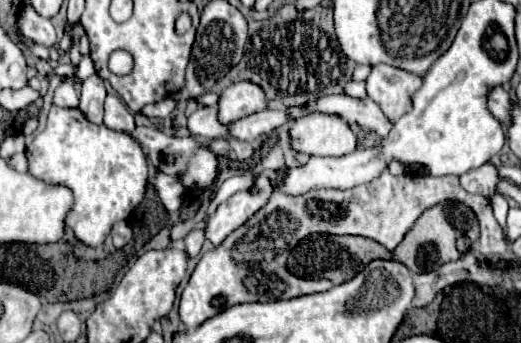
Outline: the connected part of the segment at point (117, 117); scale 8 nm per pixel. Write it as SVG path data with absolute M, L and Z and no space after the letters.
M107 94L105 98L105 126L121 132L131 132L135 128L131 110L127 110L127 104L117 94Z

